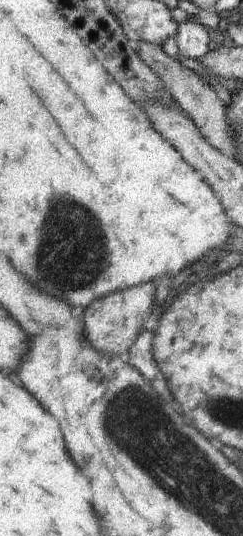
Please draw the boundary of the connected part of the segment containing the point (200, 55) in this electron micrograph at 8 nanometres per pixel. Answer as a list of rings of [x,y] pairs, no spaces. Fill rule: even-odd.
[[[183,23],[181,33],[177,35],[177,45],[179,45],[179,55],[185,61],[195,61],[203,63],[203,59],[211,53],[209,43],[213,41],[213,31],[199,23]]]

